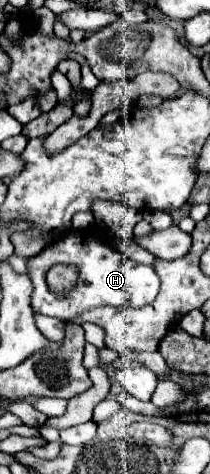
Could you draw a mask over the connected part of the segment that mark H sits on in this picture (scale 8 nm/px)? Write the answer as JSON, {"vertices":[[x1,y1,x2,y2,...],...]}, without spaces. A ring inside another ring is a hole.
{"vertices":[[71,229,67,235,63,235,59,241,55,241,51,247,43,249,39,255,31,257,29,261,29,277,33,281,33,297,31,297,31,307,35,313,57,317,61,321,67,321,71,317,77,317,77,313,83,313,85,309,91,307,101,307,101,305,113,305,113,307,143,307,149,305,157,293,159,293,159,277,157,273,141,263,135,263,127,259,123,253,117,249,109,247,109,243,101,241,97,229],[57,265,77,265,81,275,77,281,77,287,67,293,67,297,57,297,49,291,45,275,47,271]]}

